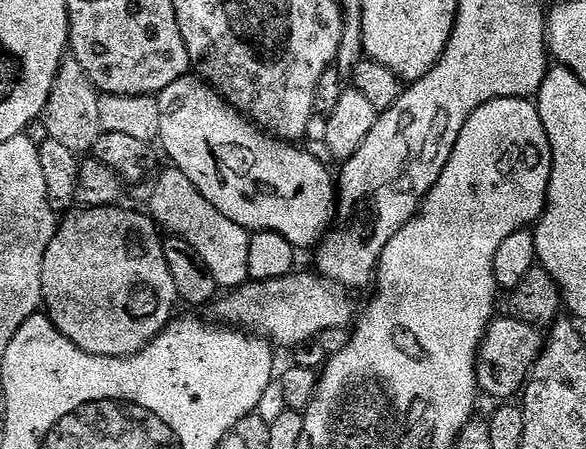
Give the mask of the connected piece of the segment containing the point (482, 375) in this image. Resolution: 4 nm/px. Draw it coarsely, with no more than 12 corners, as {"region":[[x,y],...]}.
{"region":[[496,316],[479,344],[475,379],[491,397],[526,386],[544,334]]}

